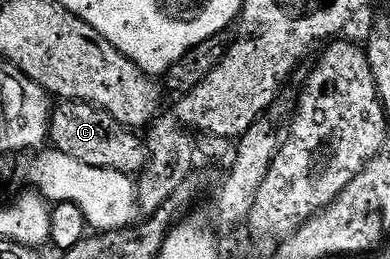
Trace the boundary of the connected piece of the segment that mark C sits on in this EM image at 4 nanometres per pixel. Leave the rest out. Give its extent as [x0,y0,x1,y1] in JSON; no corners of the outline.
[49,100,149,174]

